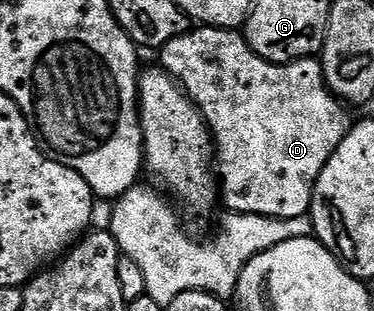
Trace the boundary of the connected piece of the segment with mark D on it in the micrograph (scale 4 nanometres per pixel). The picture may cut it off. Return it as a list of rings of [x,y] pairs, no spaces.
[[[217,26],[192,28],[186,34],[169,40],[169,44],[165,44],[161,48],[161,54],[163,54],[162,69],[166,70],[182,86],[188,98],[203,114],[203,119],[207,121],[207,127],[211,129],[213,158],[217,163],[217,181],[221,187],[222,205],[227,205],[226,209],[236,214],[260,214],[270,218],[296,218],[307,214],[311,208],[311,193],[315,190],[315,181],[319,179],[321,168],[325,168],[329,156],[333,156],[337,144],[341,144],[341,140],[345,140],[345,136],[351,131],[353,125],[353,117],[351,118],[350,114],[352,111],[335,97],[332,90],[327,88],[327,81],[323,78],[322,61],[318,57],[314,57],[282,64],[266,62],[253,52],[253,48],[249,48],[246,37],[242,33],[235,30],[224,30]]]

